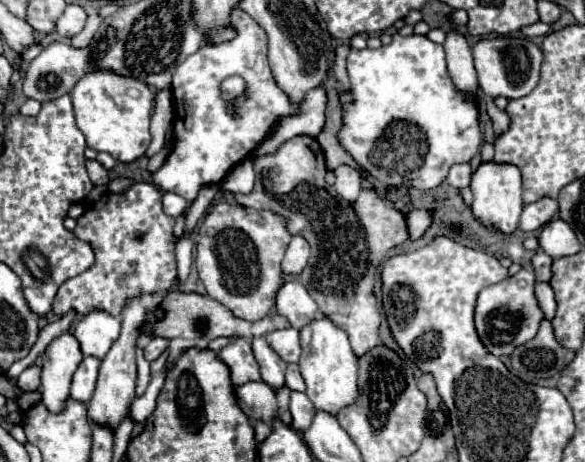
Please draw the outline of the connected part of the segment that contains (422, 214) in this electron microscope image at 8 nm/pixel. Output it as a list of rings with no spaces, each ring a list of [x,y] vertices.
[[[410,211],[408,217],[406,217],[406,225],[408,225],[408,233],[410,233],[410,239],[416,241],[424,235],[424,231],[428,229],[430,225],[430,215],[426,211]]]

